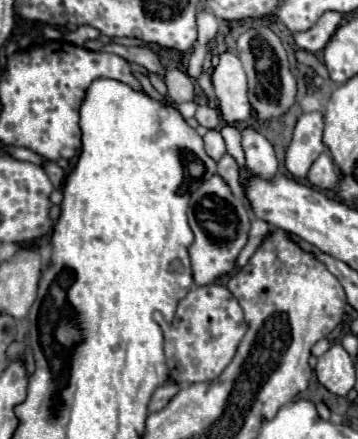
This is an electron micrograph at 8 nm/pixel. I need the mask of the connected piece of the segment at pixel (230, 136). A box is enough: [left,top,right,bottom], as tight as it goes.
[221,126,245,170]

